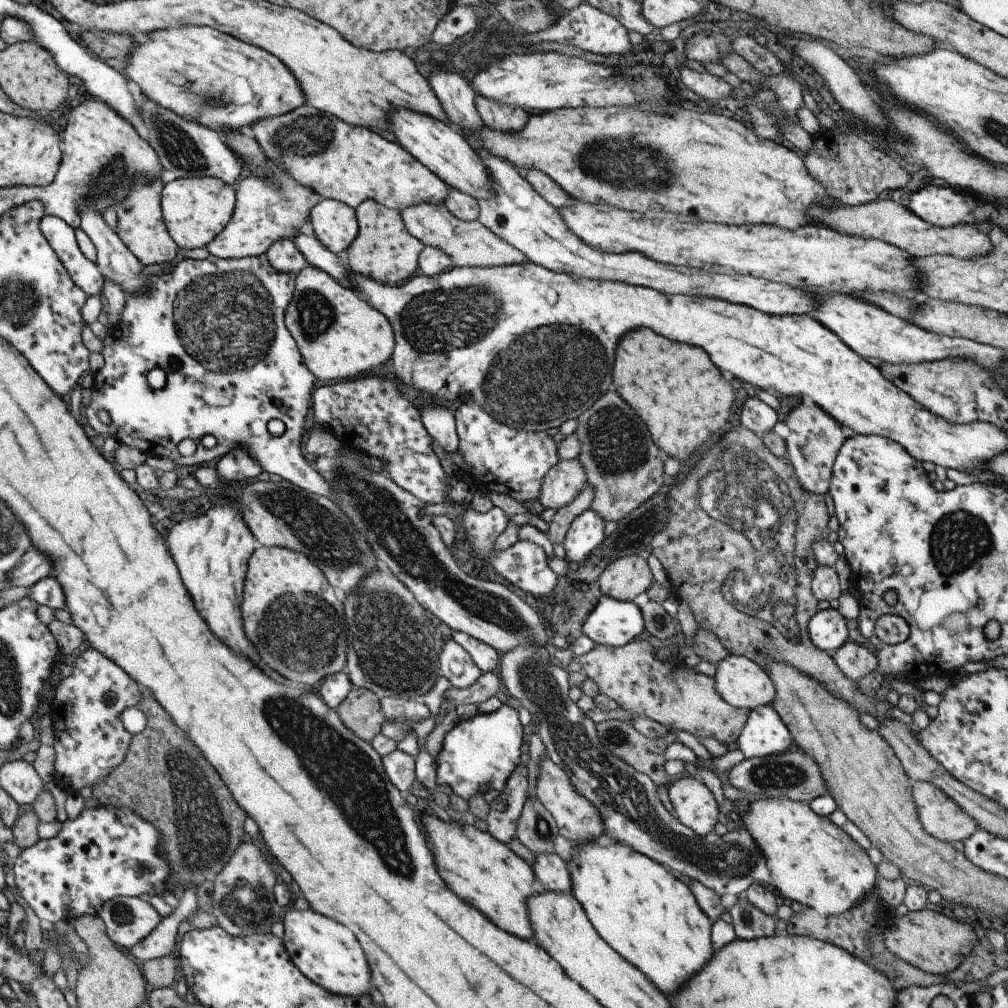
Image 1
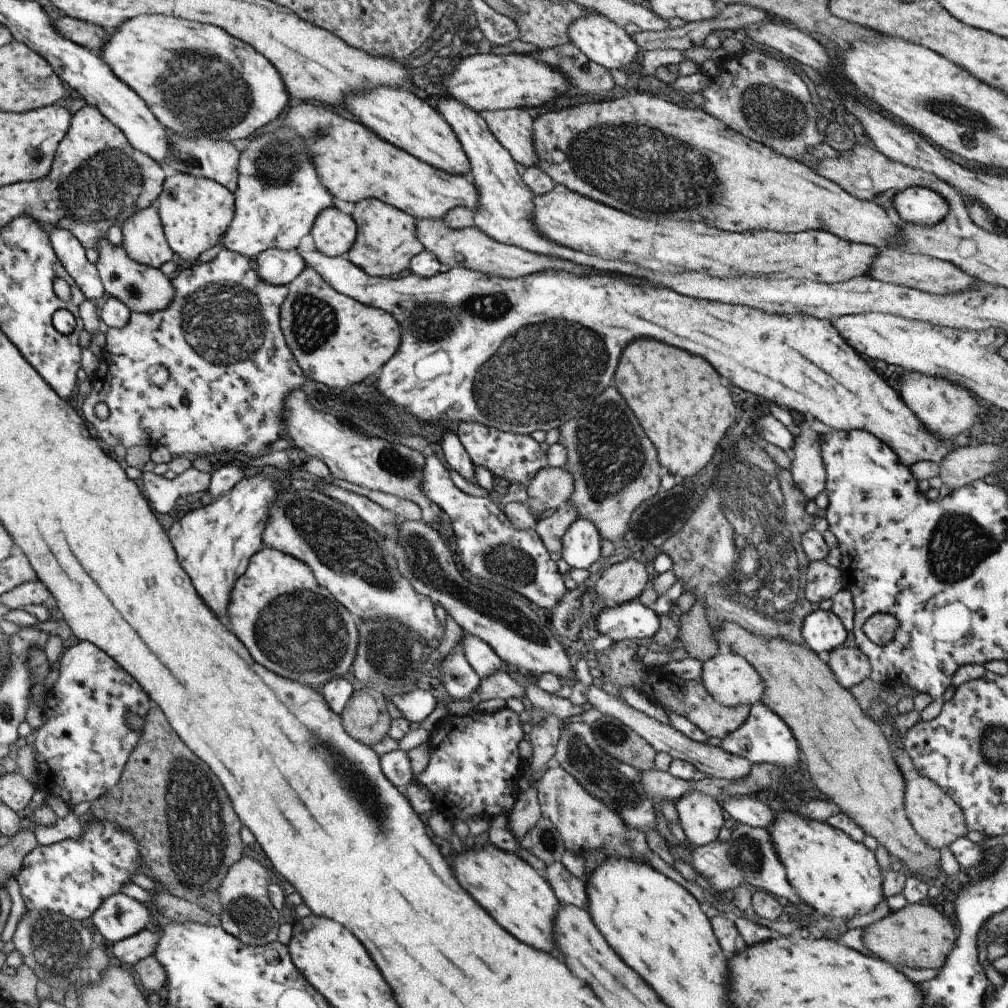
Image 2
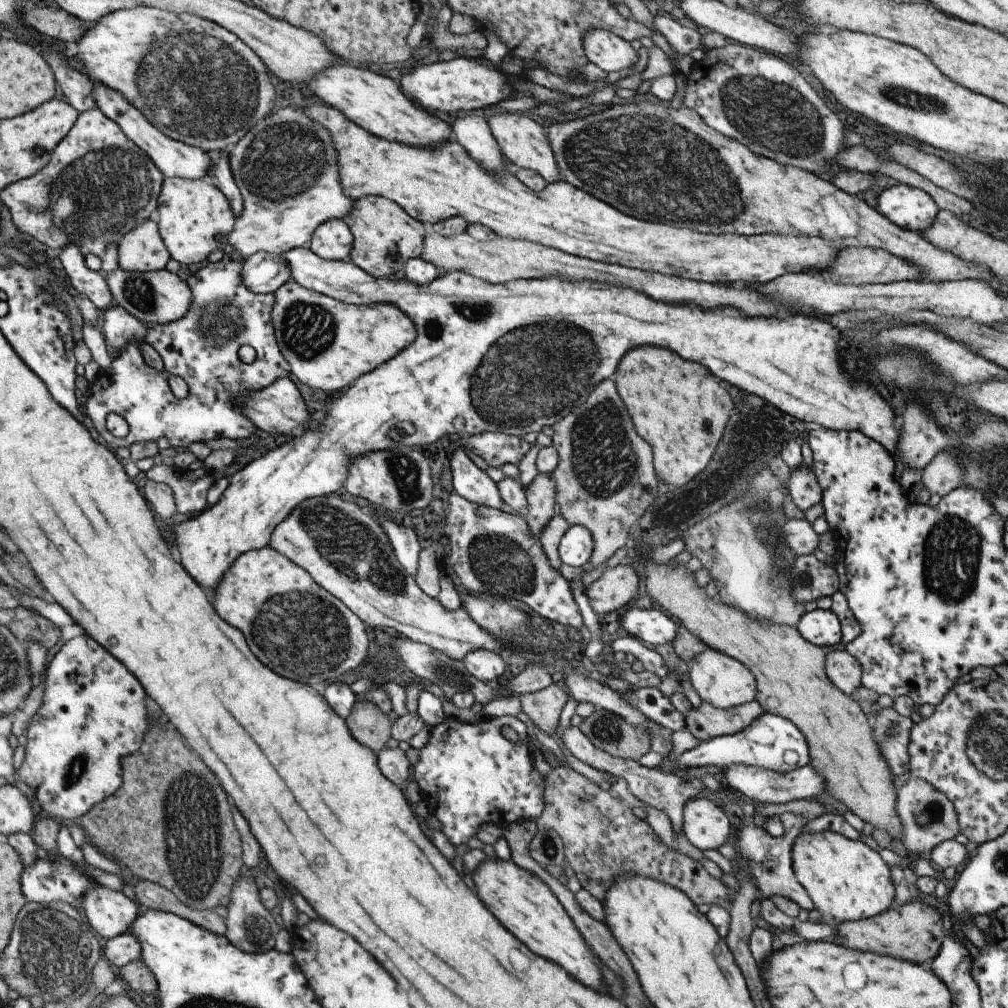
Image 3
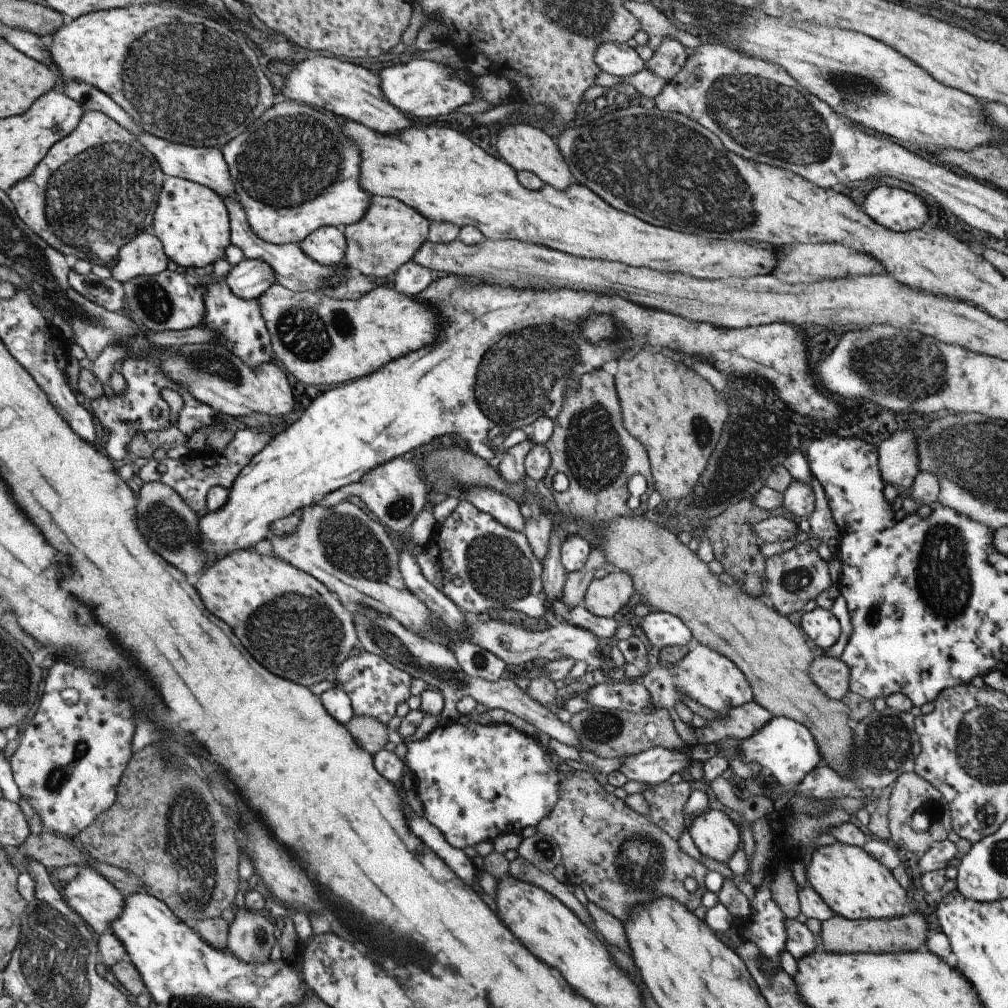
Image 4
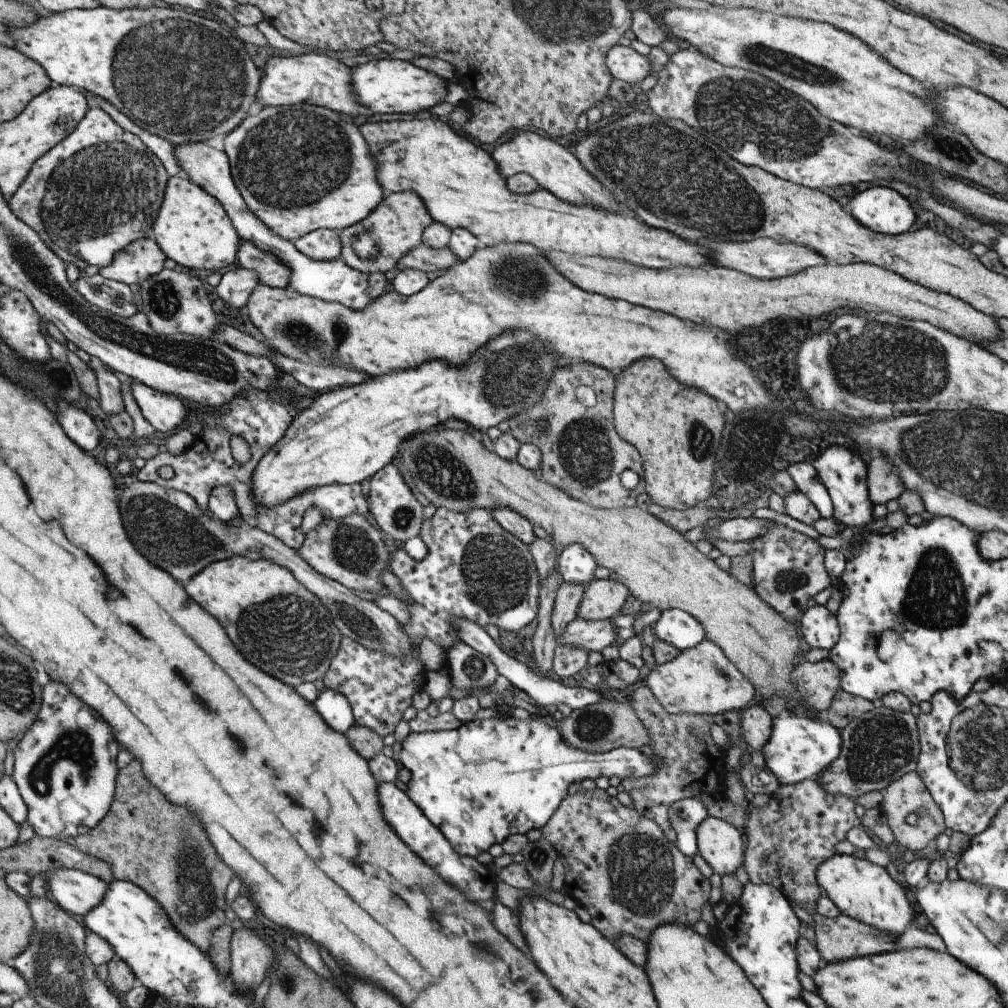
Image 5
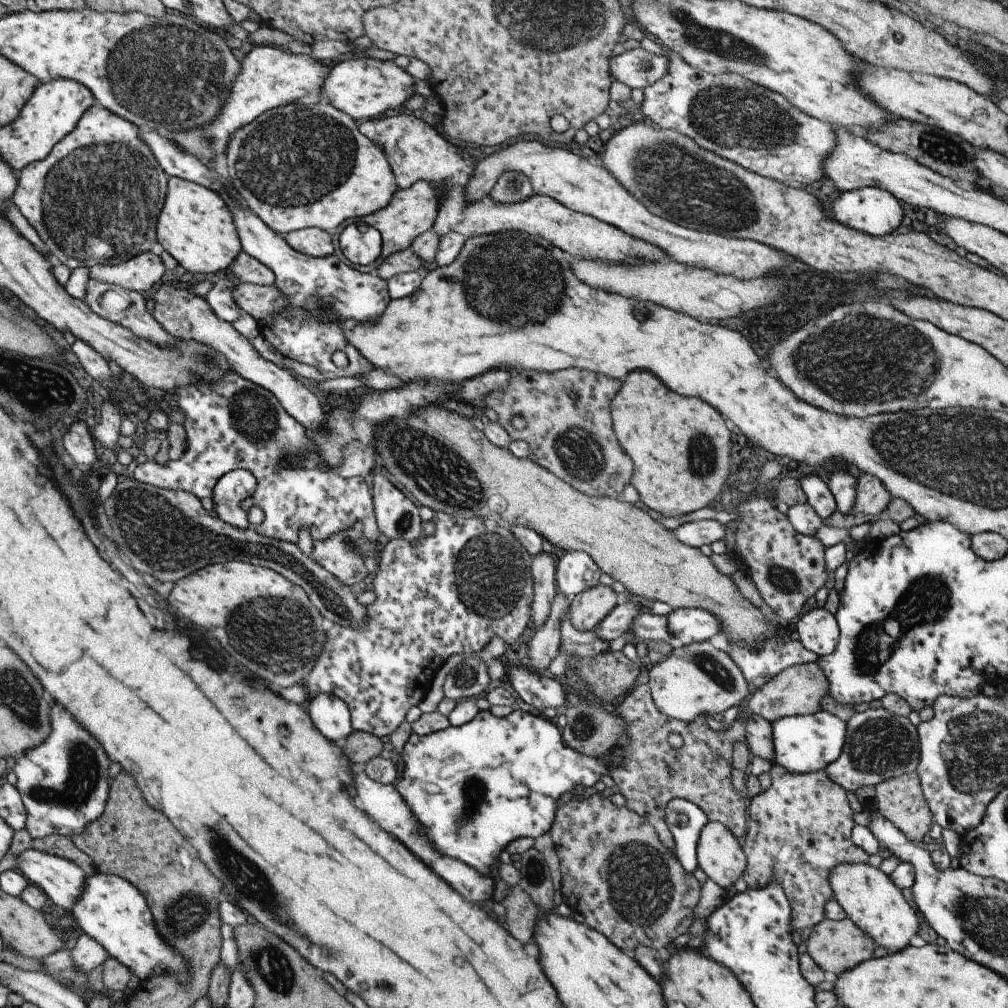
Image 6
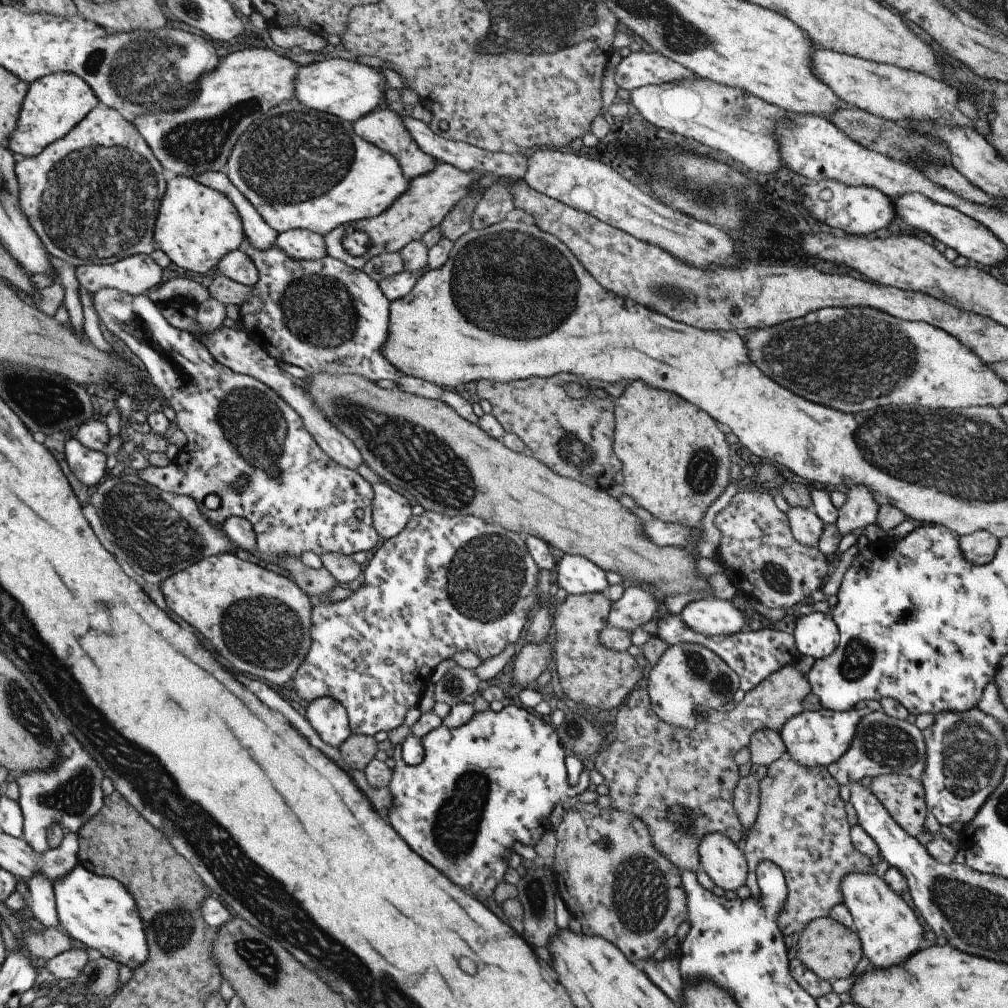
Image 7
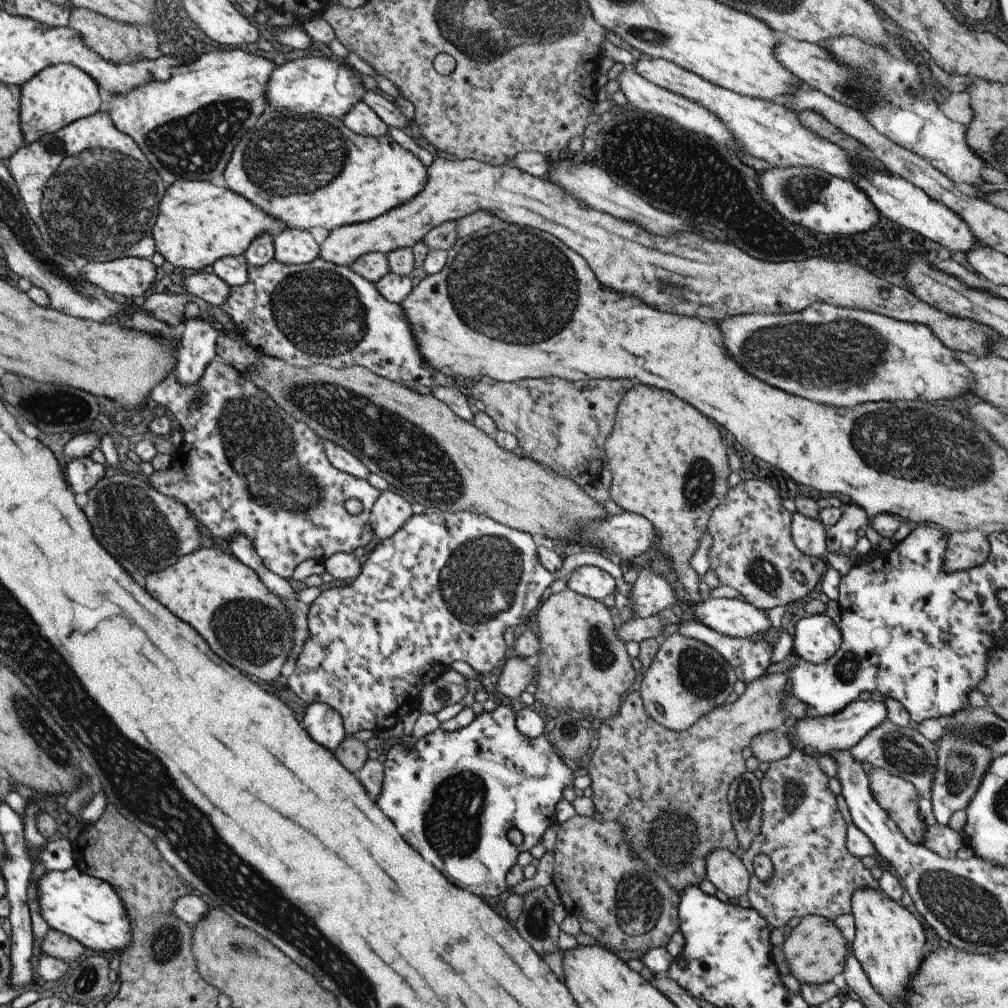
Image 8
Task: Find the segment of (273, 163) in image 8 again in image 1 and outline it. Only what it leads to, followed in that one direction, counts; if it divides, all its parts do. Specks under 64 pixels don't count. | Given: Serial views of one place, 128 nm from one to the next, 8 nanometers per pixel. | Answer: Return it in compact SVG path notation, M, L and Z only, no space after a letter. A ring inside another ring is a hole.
M268 158L267 161L273 172L268 179L251 174L238 184L235 190L235 209L230 222L205 246L210 255L221 259L261 255L278 239L294 238L300 226L309 220L311 208L308 198L313 190L298 184L287 171L282 171Z

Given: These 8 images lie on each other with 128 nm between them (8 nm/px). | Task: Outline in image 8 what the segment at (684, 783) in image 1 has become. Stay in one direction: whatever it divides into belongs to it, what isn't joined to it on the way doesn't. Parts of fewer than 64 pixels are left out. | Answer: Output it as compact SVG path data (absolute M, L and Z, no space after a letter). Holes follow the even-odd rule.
M714 849L706 857L707 878L729 899L740 898L749 889L749 873L740 855L726 849Z

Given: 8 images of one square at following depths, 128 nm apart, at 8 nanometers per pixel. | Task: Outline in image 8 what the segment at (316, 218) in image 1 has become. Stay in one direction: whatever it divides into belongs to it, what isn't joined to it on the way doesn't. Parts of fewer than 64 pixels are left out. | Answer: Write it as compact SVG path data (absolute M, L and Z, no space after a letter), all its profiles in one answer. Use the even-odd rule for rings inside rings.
M288 229L273 236L274 258L287 265L312 262L320 254L320 246L306 230Z

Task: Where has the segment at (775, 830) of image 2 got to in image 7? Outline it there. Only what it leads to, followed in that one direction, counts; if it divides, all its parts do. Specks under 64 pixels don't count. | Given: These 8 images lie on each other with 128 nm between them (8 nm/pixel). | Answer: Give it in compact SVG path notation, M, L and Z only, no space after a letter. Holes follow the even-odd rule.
M875 872L848 873L841 880L843 903L848 907L853 918L854 930L859 936L863 956L871 960L870 967L888 968L900 964L923 948L924 930L914 910L892 890L883 878Z

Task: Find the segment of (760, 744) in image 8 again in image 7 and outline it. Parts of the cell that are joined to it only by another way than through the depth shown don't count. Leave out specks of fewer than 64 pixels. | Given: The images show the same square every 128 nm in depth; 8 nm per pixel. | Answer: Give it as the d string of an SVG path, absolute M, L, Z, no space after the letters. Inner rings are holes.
M770 729L754 731L749 740L751 762L765 764L766 766L776 762L786 750L780 733Z

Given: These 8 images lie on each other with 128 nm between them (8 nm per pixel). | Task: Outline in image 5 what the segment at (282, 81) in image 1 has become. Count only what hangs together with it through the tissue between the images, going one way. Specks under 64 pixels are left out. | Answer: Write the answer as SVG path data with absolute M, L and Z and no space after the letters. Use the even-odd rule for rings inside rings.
M152 5L146 8L113 9L100 6L95 9L74 9L63 13L46 13L33 25L27 27L8 27L11 37L15 40L13 47L22 52L28 58L38 62L49 74L51 80L60 86L66 85L77 90L90 91L105 101L113 104L120 112L123 112L130 120L133 120L144 130L170 141L174 146L185 143L199 143L214 136L222 136L232 132L246 116L258 114L263 106L257 101L259 82L261 81L262 70L252 61L252 58L244 49L244 42L233 32L225 19L206 19L200 13L192 10L180 10L180 8L162 8Z

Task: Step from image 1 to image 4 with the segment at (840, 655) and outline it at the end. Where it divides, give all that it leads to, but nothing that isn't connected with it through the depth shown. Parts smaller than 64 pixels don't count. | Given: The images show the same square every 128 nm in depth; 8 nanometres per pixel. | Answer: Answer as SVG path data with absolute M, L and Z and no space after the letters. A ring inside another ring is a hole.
M817 656L812 661L809 675L827 697L840 700L850 691L850 667L841 658Z

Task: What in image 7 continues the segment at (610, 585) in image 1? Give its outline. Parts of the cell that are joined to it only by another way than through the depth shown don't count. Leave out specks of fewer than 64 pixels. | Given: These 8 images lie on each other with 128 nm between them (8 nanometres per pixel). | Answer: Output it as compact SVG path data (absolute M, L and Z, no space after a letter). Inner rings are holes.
M606 592L568 595L553 615L551 638L563 692L574 702L598 706L606 713L618 709L643 676L643 668L627 650L613 651L600 644L599 636L607 627L611 604Z

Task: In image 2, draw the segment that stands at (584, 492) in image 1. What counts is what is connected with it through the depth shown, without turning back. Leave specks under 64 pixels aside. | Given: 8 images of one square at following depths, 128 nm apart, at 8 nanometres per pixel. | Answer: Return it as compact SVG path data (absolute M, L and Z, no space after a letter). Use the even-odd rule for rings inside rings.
M566 501L556 509L552 516L537 521L536 531L550 553L562 550L562 537L578 517L578 509L570 501Z

